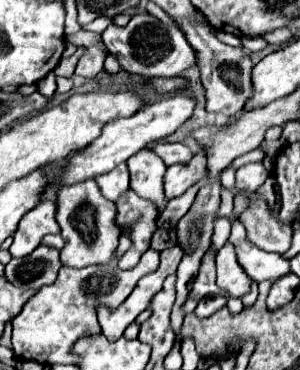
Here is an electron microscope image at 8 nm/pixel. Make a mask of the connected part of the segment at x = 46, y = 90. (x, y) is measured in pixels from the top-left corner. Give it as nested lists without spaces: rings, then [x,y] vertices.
[[[51,71],[46,77],[38,82],[38,92],[42,93],[45,97],[51,97],[57,88],[56,75]]]

